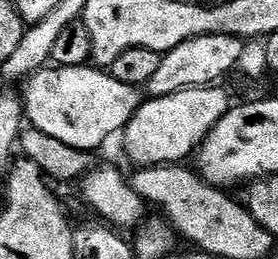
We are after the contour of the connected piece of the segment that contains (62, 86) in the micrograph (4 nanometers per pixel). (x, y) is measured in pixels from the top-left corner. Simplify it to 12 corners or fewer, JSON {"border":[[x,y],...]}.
{"border":[[90,64],[26,78],[30,128],[96,151],[141,104]]}

